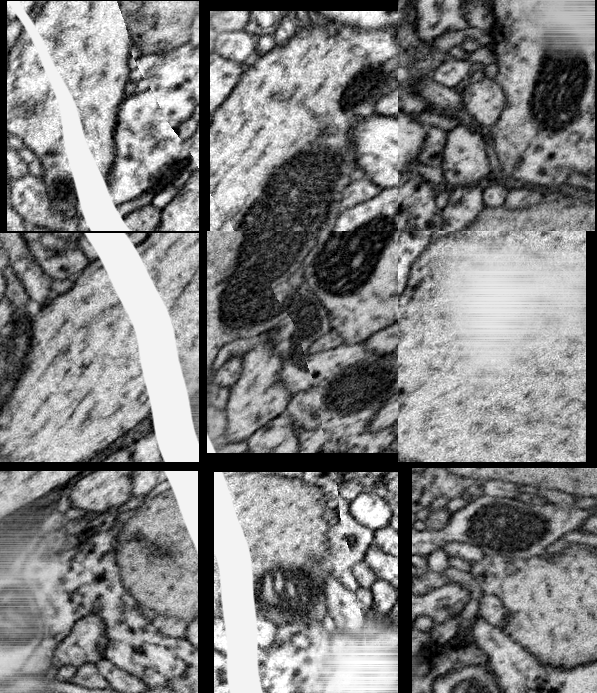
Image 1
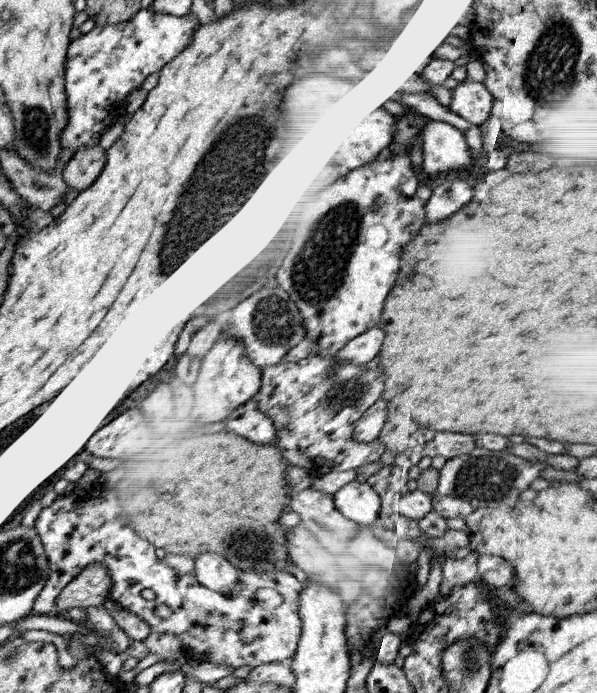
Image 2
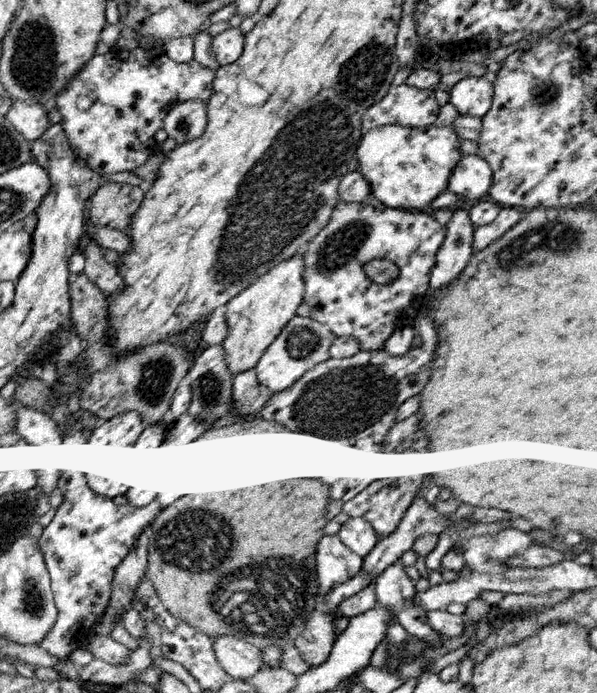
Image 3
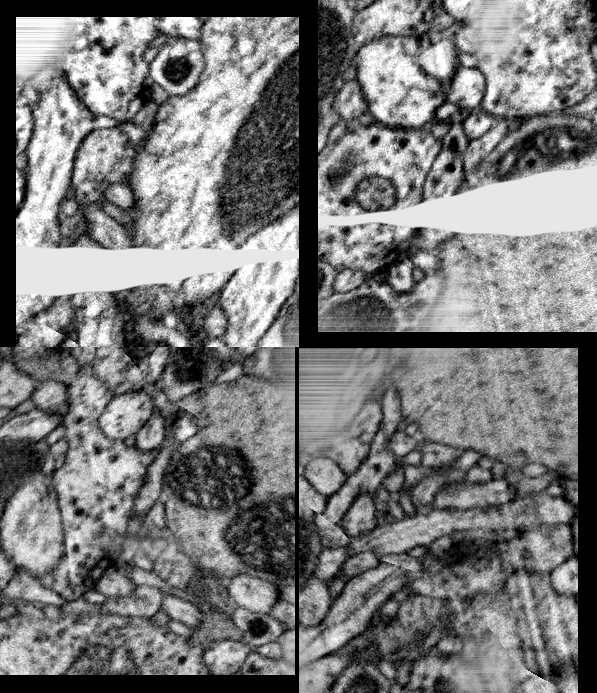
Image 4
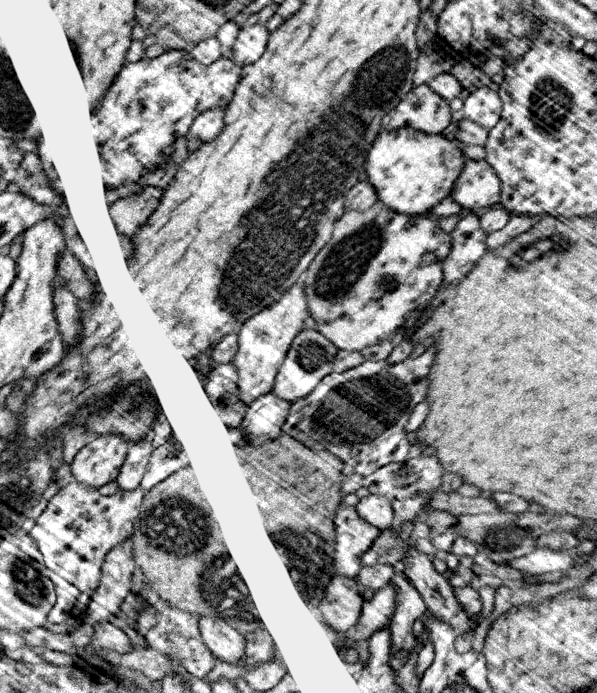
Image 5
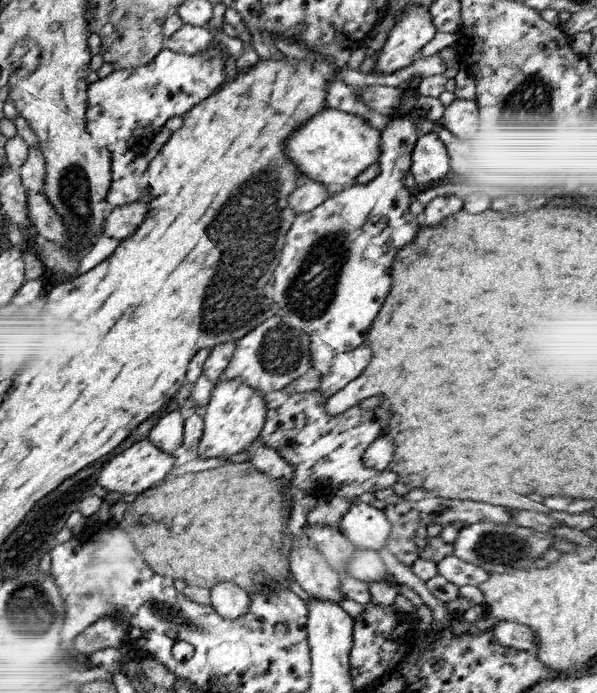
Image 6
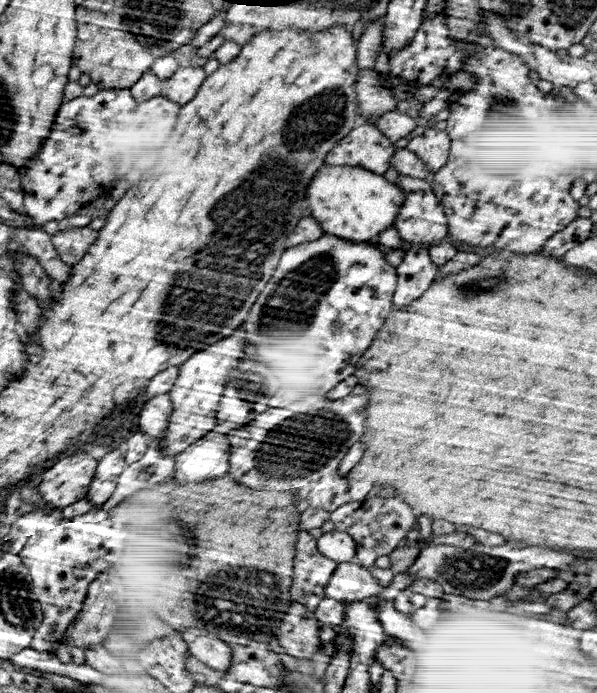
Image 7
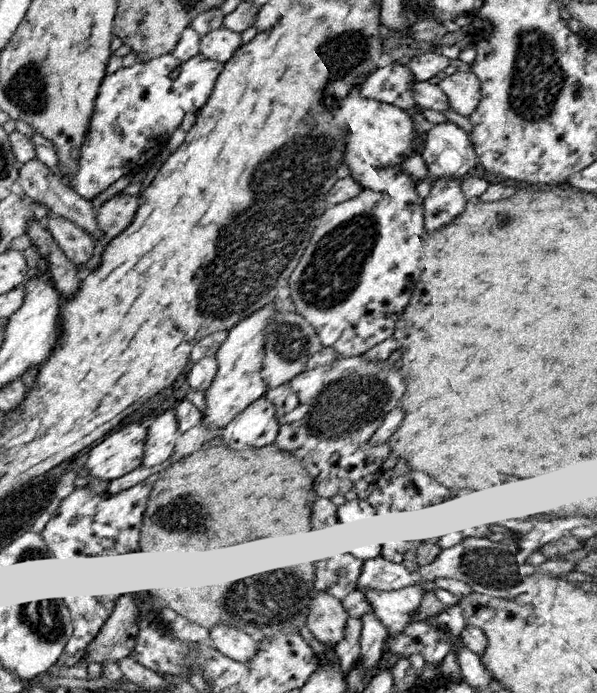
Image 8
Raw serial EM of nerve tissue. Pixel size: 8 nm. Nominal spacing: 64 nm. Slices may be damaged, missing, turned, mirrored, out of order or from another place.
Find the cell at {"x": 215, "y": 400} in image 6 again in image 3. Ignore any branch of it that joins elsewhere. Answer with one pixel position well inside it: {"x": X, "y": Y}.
{"x": 251, "y": 318}

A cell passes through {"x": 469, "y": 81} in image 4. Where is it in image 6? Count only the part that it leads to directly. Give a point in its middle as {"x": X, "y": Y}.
{"x": 429, "y": 162}

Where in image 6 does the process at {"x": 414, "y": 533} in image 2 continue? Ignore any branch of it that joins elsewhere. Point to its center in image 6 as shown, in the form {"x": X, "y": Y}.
{"x": 364, "y": 565}

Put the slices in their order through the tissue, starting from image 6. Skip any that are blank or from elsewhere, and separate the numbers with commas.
6, 2, 1, 8, 7, 5, 3, 4

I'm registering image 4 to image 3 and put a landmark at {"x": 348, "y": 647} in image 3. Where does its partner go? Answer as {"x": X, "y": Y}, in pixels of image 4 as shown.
{"x": 347, "y": 608}

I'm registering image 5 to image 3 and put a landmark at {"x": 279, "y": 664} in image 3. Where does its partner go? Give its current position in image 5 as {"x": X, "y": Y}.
{"x": 262, "y": 654}

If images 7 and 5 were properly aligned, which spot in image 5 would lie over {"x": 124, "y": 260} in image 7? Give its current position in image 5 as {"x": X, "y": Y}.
{"x": 180, "y": 227}

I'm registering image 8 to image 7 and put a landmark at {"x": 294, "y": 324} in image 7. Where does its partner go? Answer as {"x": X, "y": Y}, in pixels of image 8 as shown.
{"x": 339, "y": 284}

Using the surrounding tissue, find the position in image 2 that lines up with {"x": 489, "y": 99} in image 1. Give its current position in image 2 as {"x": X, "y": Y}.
{"x": 475, "y": 98}

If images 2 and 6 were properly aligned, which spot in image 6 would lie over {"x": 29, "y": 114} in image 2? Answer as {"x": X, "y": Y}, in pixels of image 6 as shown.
{"x": 69, "y": 170}

